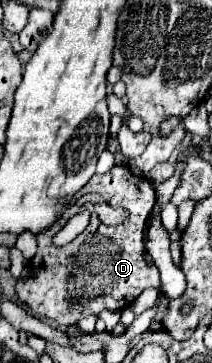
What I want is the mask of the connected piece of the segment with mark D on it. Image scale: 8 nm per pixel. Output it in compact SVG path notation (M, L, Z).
M113 166L107 174L95 174L75 196L97 192L113 208L127 208L129 216L117 226L103 226L97 214L81 236L71 244L53 246L51 238L61 230L59 222L45 234L37 236L37 256L31 260L33 278L17 282L19 298L33 310L33 314L47 316L57 324L77 324L83 316L99 314L103 310L127 308L145 288L159 286L157 266L145 264L145 224L155 206L155 190L145 178L131 174L127 166Z

